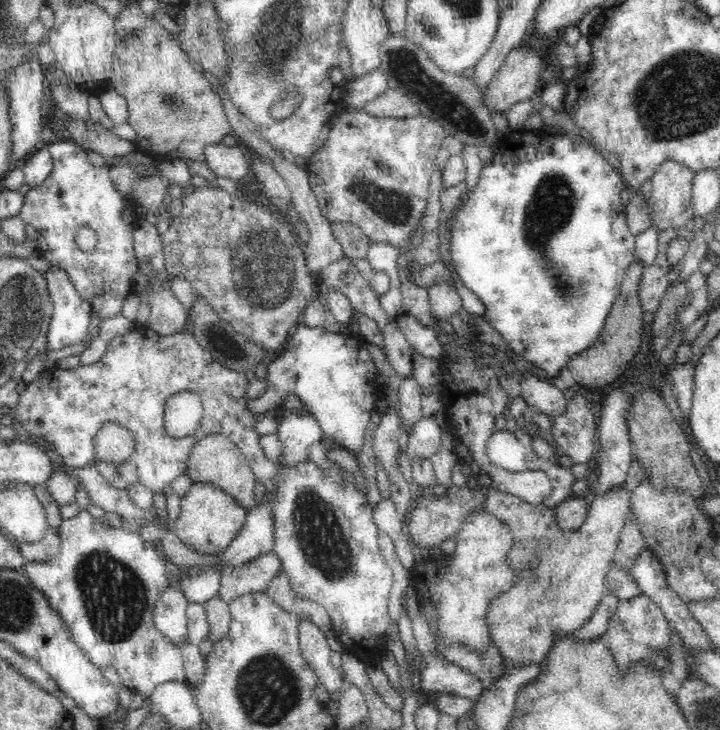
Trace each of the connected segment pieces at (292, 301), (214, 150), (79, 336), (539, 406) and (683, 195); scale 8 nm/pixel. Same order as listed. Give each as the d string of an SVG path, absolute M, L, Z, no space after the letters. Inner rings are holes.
M201 186L189 189L183 194L182 200L183 207L180 214L160 237L160 242L163 244L163 253L165 254L165 268L169 273L170 279L185 278L192 285L194 293L198 296L200 295L208 305L211 305L218 317L227 321L237 332L258 344L265 352L282 352L291 331L300 324L300 318L307 308L307 303L316 297L318 287L317 276L312 275L307 267L307 262L304 258L304 247L300 244L299 239L296 238L295 231L284 220L276 216L276 213L272 210L248 202L246 198L229 193L219 186Z
M221 142L210 144L206 146L204 155L206 155L204 160L206 166L220 178L231 179L238 183L242 178L246 178L250 169L247 157L237 145L226 146Z
M51 264L51 267L42 274L46 277L47 288L53 301L52 320L50 320L46 349L48 351L58 351L85 342L89 335L90 321L93 314L90 302L82 298L80 293L76 291L65 270Z
M524 374L519 383L519 396L525 400L529 409L551 417L561 415L566 410L566 396L554 382L548 383L548 379L538 379L535 375Z
M670 159L662 163L651 176L652 191L647 205L652 208L651 224L660 232L668 228L685 226L686 222L693 218L692 180L694 180L694 174L696 171Z

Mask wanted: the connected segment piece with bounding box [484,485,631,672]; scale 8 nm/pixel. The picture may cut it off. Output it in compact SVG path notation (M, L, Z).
M622 485L606 494L598 495L590 504L587 517L582 526L576 531L564 531L556 522L554 509L543 504L533 505L520 497L502 492L494 487L484 490L486 495L485 508L503 523L506 523L513 534L514 548L510 548L506 561L515 571L520 571L517 583L498 596L494 596L486 610L486 621L492 635L505 660L505 672L514 670L524 664L541 664L553 647L558 637L565 637L580 626L584 626L591 618L598 602L605 593L605 577L613 562L618 538L626 512L631 506L628 489Z

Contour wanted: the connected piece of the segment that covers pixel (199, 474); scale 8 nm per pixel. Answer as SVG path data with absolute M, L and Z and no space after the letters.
M218 433L204 436L191 448L185 472L194 483L208 483L221 488L226 494L237 500L246 510L254 505L254 485L257 483L247 457L229 439Z

